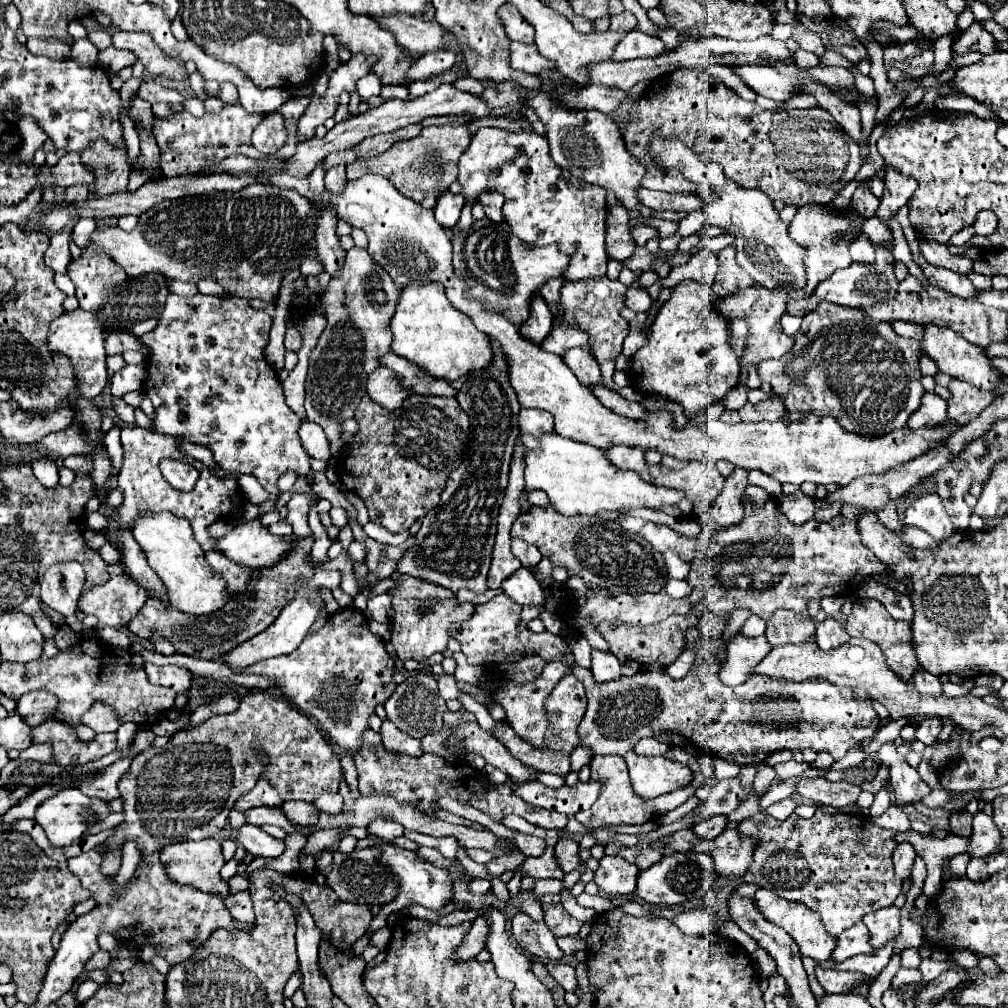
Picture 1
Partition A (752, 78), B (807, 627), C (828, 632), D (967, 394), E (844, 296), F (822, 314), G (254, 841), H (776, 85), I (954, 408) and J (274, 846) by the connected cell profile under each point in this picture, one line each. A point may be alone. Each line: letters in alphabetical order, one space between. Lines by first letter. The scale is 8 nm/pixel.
A H
B
C
D I
E
F
G J

